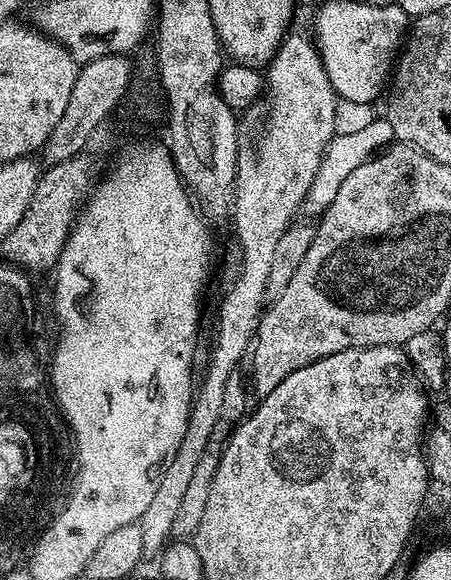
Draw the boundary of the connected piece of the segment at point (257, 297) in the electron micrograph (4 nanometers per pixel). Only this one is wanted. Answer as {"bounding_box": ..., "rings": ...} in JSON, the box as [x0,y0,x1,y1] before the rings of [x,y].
{"bounding_box":[139,33,338,556],"rings":[[[286,33],[281,46],[273,53],[273,59],[267,63],[263,74],[263,93],[253,105],[240,115],[237,123],[237,175],[233,181],[231,195],[231,219],[233,230],[237,233],[237,246],[241,249],[241,259],[237,262],[237,271],[229,278],[225,286],[225,295],[221,298],[221,319],[217,322],[217,344],[213,348],[213,359],[209,362],[209,371],[205,374],[205,383],[200,383],[195,394],[193,410],[189,413],[187,432],[179,444],[173,459],[165,467],[165,474],[159,480],[159,489],[151,500],[147,512],[143,512],[139,523],[143,532],[143,552],[146,556],[160,555],[170,541],[175,516],[179,516],[179,503],[187,489],[191,475],[195,473],[195,464],[199,464],[199,456],[207,448],[211,432],[223,412],[223,392],[231,375],[242,365],[245,353],[257,331],[261,315],[267,306],[265,289],[267,275],[271,272],[271,256],[275,256],[275,247],[279,236],[294,221],[298,212],[305,205],[305,197],[319,172],[321,157],[329,141],[335,134],[335,108],[338,96],[331,80],[323,68],[321,54],[317,43],[305,34]]]}

